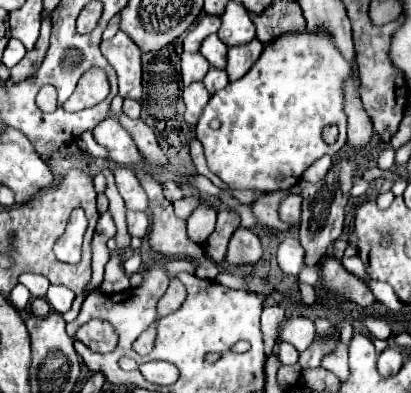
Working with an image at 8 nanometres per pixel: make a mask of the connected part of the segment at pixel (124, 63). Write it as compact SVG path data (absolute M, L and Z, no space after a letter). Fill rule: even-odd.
M118 32L118 36L102 42L100 50L102 50L104 58L108 60L108 64L118 74L120 96L142 102L142 98L144 98L144 90L142 90L142 52L132 42L132 38L128 38L124 32Z

